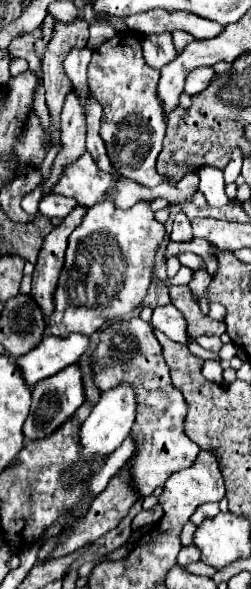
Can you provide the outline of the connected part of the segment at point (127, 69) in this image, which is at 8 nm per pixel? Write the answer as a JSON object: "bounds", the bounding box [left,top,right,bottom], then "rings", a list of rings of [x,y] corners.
{"bounds":[88,38,168,188],"rings":[[[110,38],[92,54],[88,66],[88,86],[104,108],[100,136],[116,170],[130,180],[154,188],[168,182],[156,170],[156,158],[166,132],[166,112],[158,98],[160,70],[150,68],[142,56],[142,38]]]}

